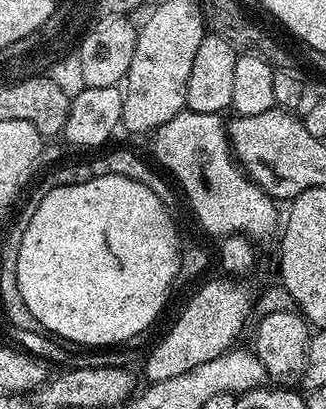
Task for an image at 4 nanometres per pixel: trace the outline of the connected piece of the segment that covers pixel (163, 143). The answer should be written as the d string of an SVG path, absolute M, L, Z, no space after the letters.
M188 109L158 127L151 135L151 155L177 178L189 198L197 223L209 235L244 235L250 241L278 234L278 204L253 184L241 170L229 145L227 123L221 115L204 115Z

